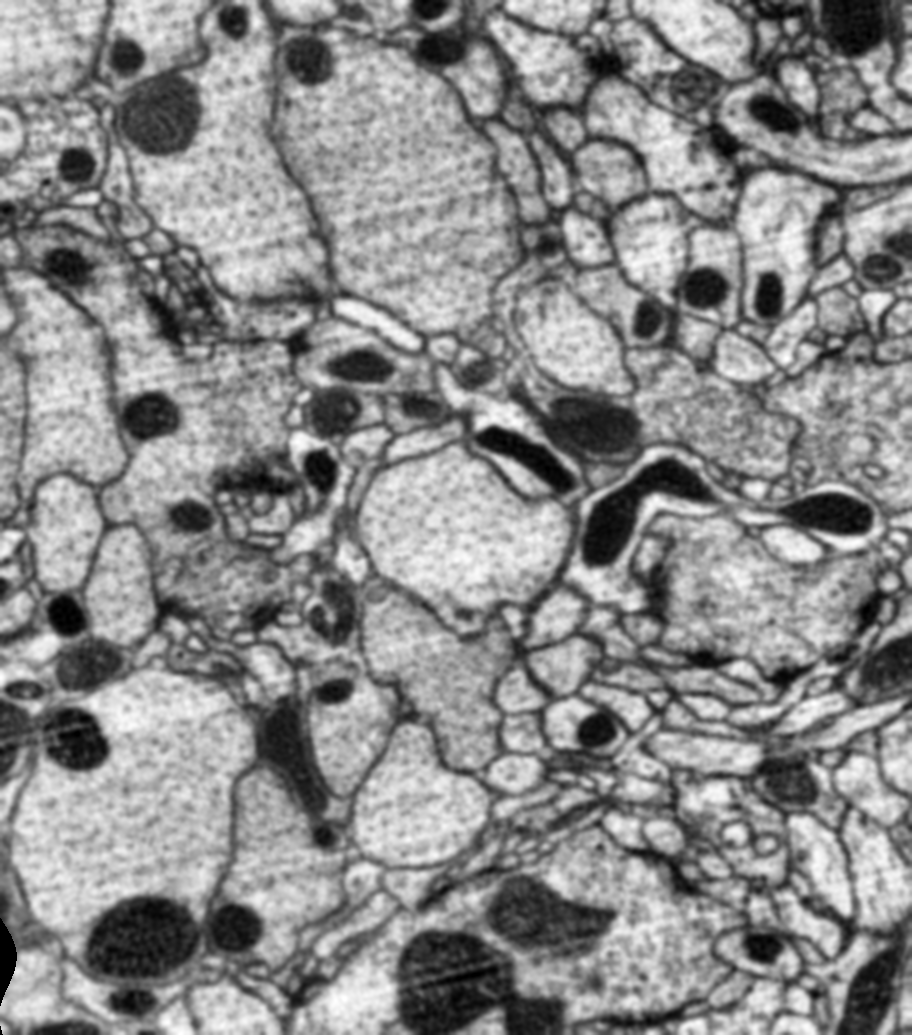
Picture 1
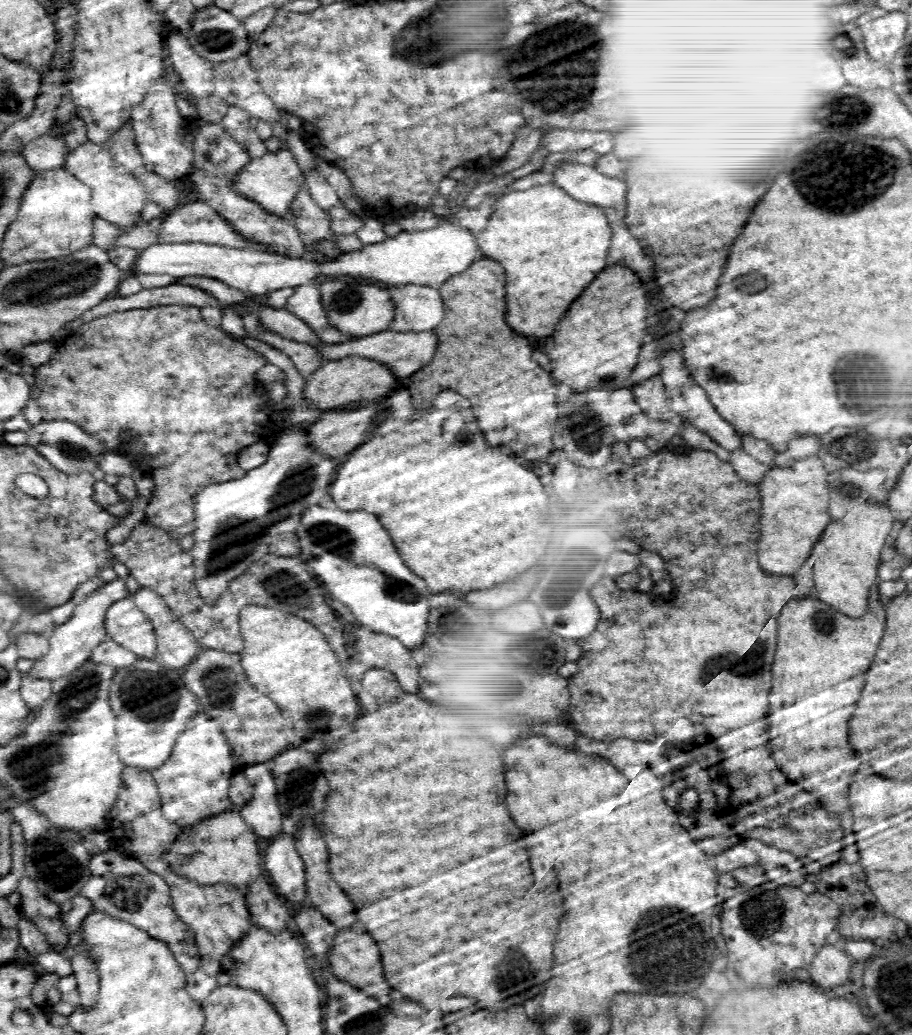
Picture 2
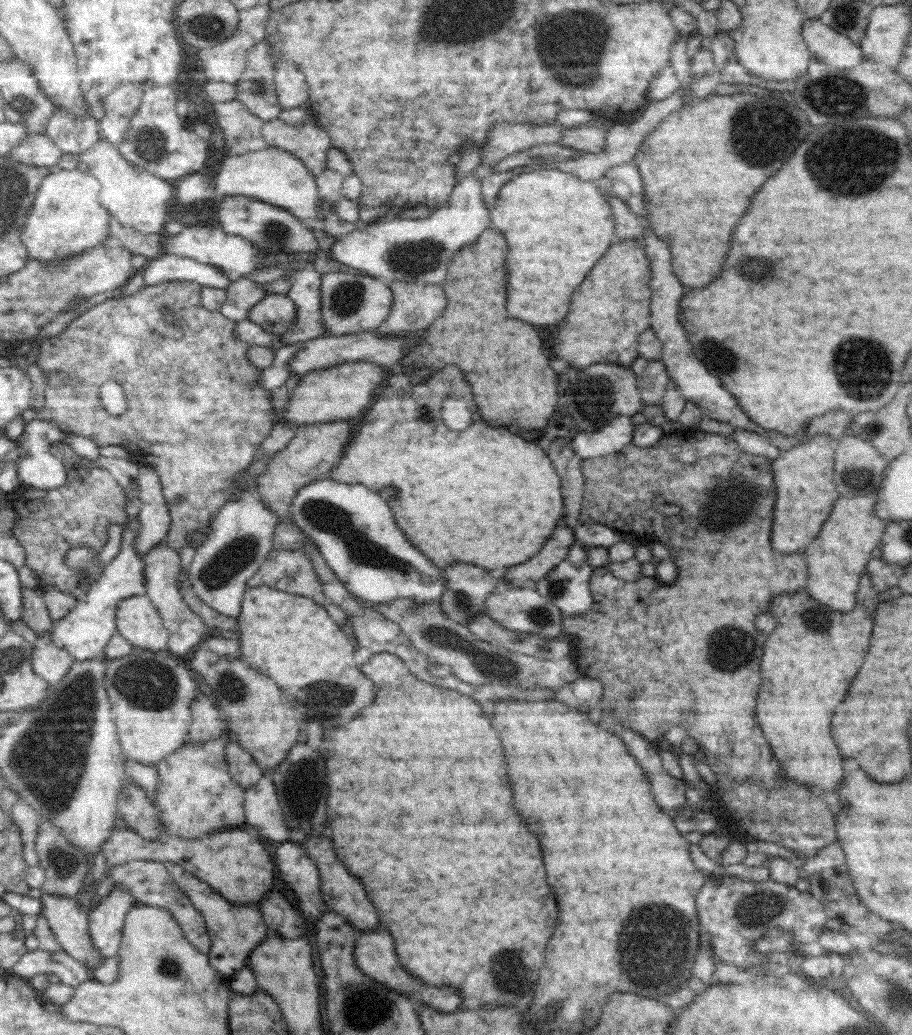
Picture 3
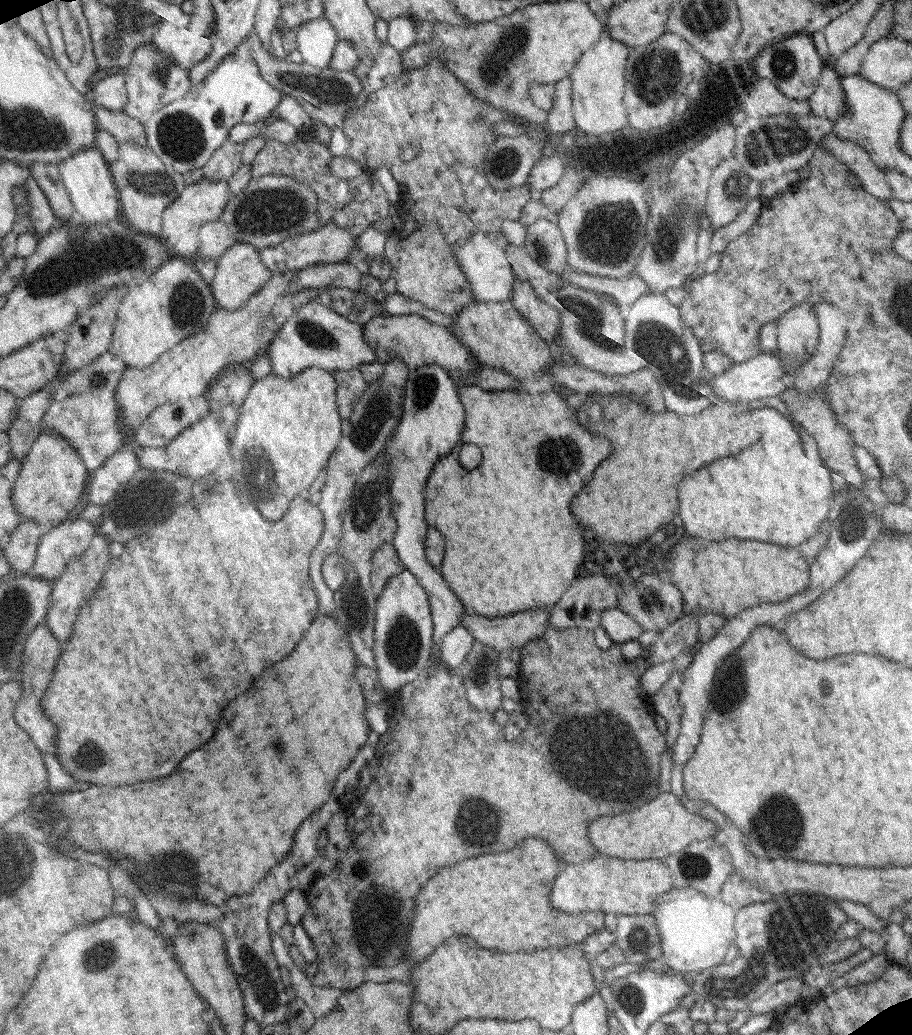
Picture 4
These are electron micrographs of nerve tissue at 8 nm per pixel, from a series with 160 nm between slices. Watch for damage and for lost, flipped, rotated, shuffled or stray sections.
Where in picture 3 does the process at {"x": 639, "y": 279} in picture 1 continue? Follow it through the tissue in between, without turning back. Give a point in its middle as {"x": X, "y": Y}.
{"x": 196, "y": 795}

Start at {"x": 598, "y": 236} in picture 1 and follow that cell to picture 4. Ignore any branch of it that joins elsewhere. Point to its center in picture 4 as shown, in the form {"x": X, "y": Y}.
{"x": 119, "y": 469}

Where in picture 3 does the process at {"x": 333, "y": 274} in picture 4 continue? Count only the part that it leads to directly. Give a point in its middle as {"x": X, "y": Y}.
{"x": 186, "y": 629}

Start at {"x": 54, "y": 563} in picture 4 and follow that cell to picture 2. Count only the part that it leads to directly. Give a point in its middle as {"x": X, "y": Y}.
{"x": 288, "y": 873}

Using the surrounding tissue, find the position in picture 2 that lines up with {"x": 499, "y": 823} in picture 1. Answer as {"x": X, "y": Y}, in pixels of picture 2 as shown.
{"x": 469, "y": 220}

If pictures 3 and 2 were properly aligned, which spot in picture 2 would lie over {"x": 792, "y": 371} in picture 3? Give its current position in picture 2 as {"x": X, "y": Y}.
{"x": 784, "y": 381}

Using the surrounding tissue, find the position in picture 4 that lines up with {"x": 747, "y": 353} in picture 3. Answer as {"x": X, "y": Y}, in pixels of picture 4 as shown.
{"x": 739, "y": 723}

